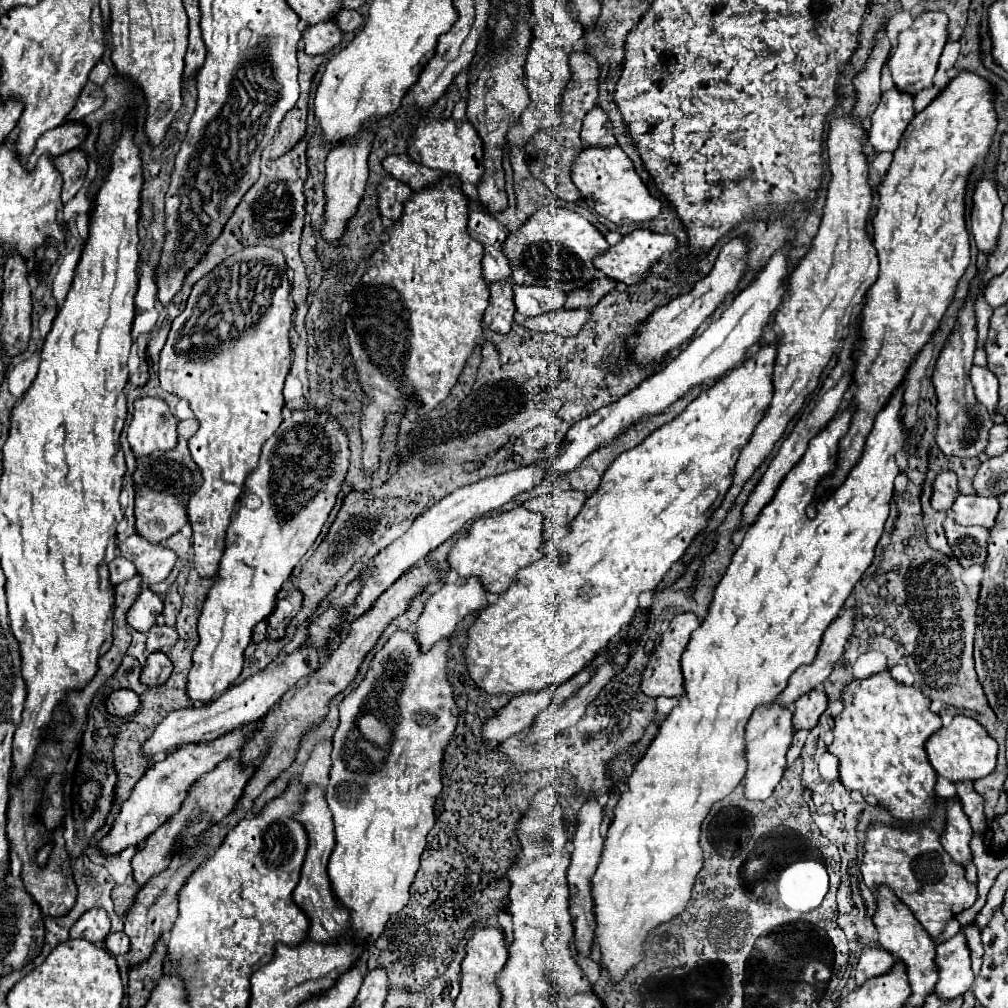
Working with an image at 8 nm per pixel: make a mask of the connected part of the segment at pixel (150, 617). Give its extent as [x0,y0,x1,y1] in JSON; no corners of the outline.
[128,588,164,632]

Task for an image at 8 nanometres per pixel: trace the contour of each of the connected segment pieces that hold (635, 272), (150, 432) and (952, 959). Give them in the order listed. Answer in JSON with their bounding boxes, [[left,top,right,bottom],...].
[[594,230,678,284],[128,398,178,458],[936,930,974,1000]]

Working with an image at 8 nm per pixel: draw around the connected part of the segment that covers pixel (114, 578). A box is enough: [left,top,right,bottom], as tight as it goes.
[110,556,138,584]

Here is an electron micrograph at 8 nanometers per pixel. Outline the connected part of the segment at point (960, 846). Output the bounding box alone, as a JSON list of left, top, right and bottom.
[940,802,972,868]

